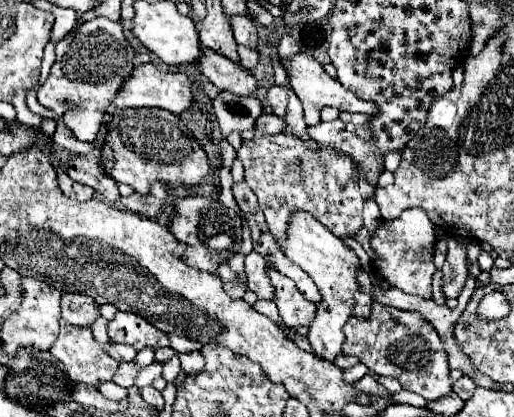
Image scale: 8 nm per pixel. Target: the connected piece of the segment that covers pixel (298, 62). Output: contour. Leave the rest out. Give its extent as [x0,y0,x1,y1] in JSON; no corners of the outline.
[279,53,377,127]

